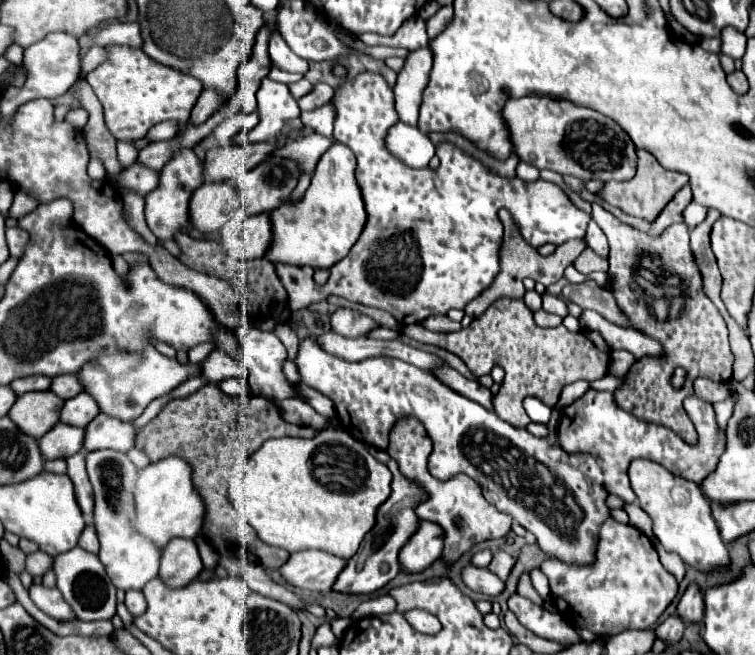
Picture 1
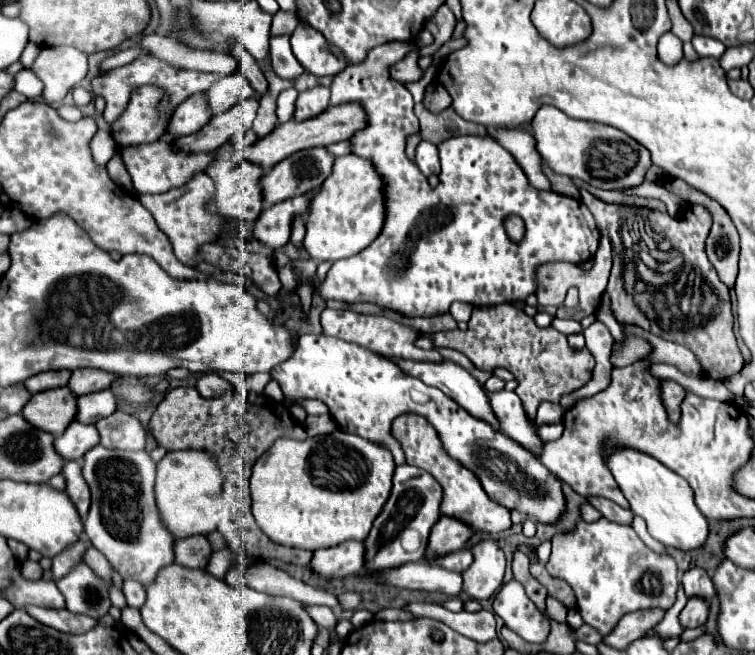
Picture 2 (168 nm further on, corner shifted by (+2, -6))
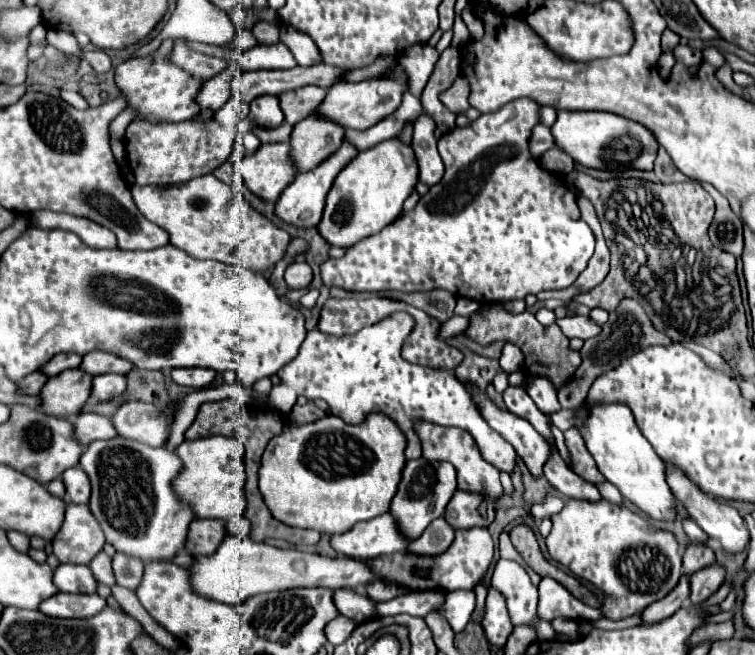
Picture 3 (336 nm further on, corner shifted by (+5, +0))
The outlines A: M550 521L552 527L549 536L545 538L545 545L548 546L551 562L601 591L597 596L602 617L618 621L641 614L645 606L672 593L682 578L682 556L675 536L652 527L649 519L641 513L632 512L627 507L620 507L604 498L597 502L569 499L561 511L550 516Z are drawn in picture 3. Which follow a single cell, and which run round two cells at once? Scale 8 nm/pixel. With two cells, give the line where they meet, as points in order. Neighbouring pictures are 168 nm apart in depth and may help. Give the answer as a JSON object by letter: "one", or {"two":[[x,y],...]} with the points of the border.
{"A":"one"}

